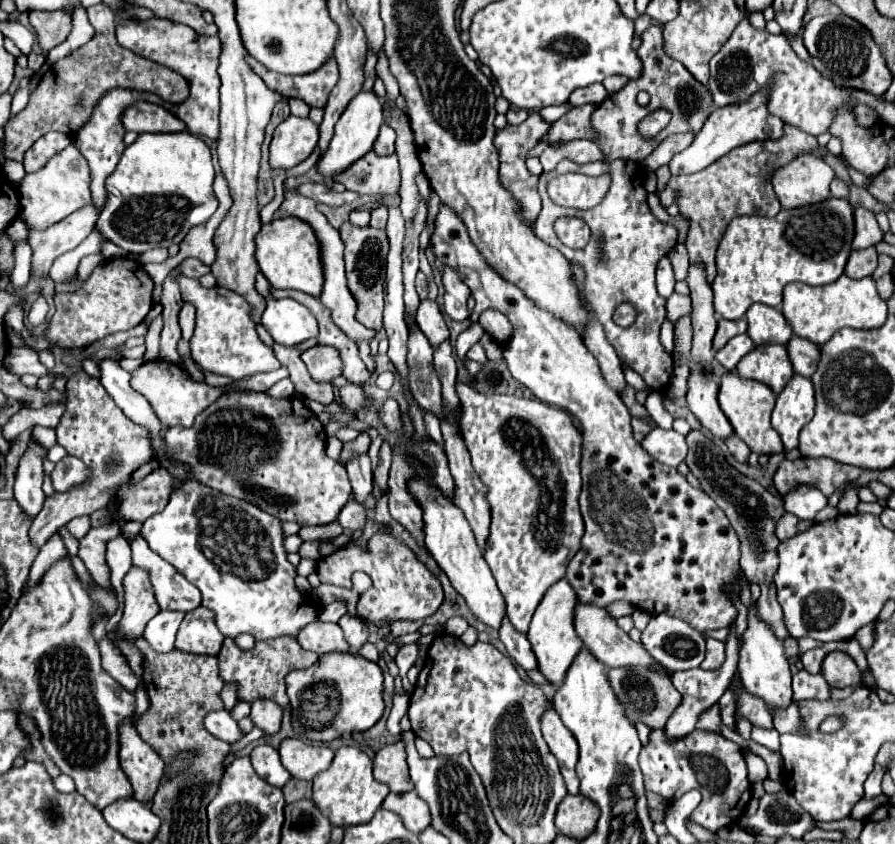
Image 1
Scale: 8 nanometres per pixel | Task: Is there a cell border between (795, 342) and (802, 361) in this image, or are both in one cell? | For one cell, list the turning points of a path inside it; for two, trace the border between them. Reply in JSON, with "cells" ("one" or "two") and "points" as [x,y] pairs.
{"cells":"one","points":[[798,358]]}

